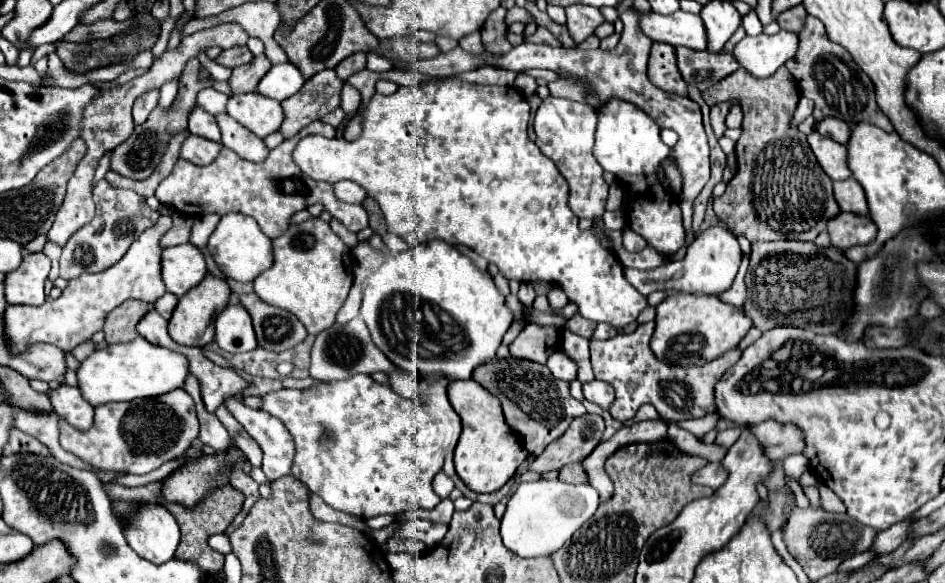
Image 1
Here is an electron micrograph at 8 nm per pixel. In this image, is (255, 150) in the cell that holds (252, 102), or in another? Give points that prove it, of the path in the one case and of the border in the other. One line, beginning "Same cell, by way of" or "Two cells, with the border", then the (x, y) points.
Two cells, with the border (227, 113), (236, 122), (239, 122), (250, 132), (256, 134), (257, 137), (264, 139)

